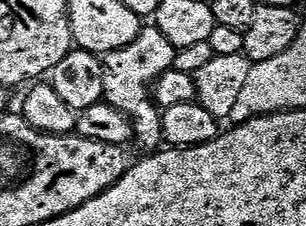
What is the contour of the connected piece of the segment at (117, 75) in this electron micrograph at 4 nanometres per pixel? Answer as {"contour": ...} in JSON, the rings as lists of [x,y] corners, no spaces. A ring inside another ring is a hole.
{"contour":[[[149,25],[141,30],[137,39],[130,41],[130,45],[103,56],[104,99],[132,122],[132,138],[144,153],[155,153],[161,150],[164,143],[164,130],[160,120],[162,111],[156,106],[154,88],[157,79],[173,70],[176,52],[177,47],[166,39],[165,34],[155,25]]]}

